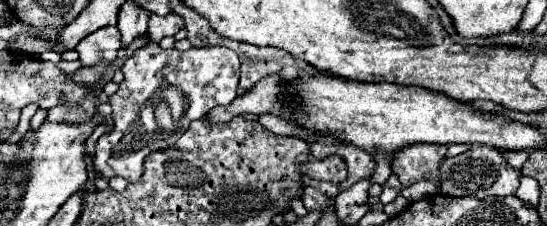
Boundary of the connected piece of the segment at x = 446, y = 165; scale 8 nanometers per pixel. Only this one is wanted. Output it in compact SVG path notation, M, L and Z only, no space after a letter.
M476 145L456 157L450 157L442 161L442 175L438 179L440 183L440 193L442 195L452 195L452 197L490 197L490 195L514 195L518 189L518 177L520 173L510 167L504 159L504 155L498 149L486 147L486 145Z

